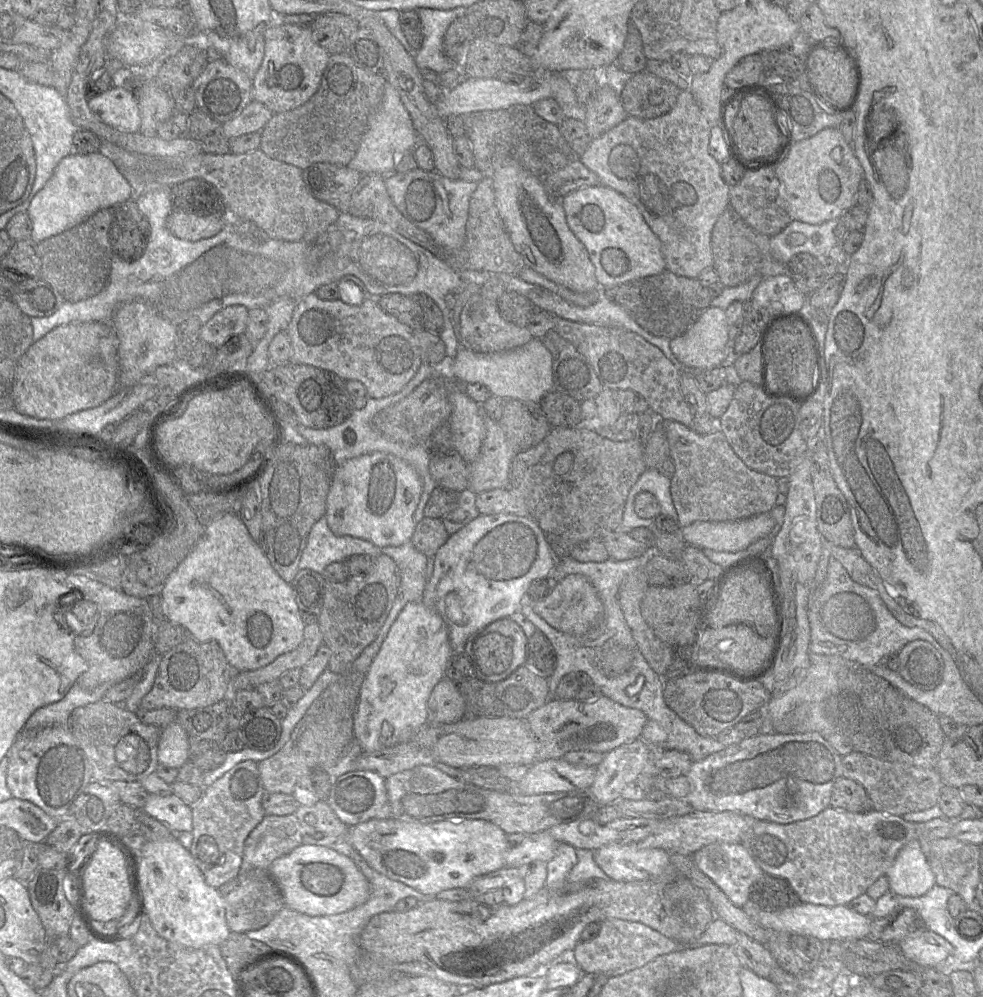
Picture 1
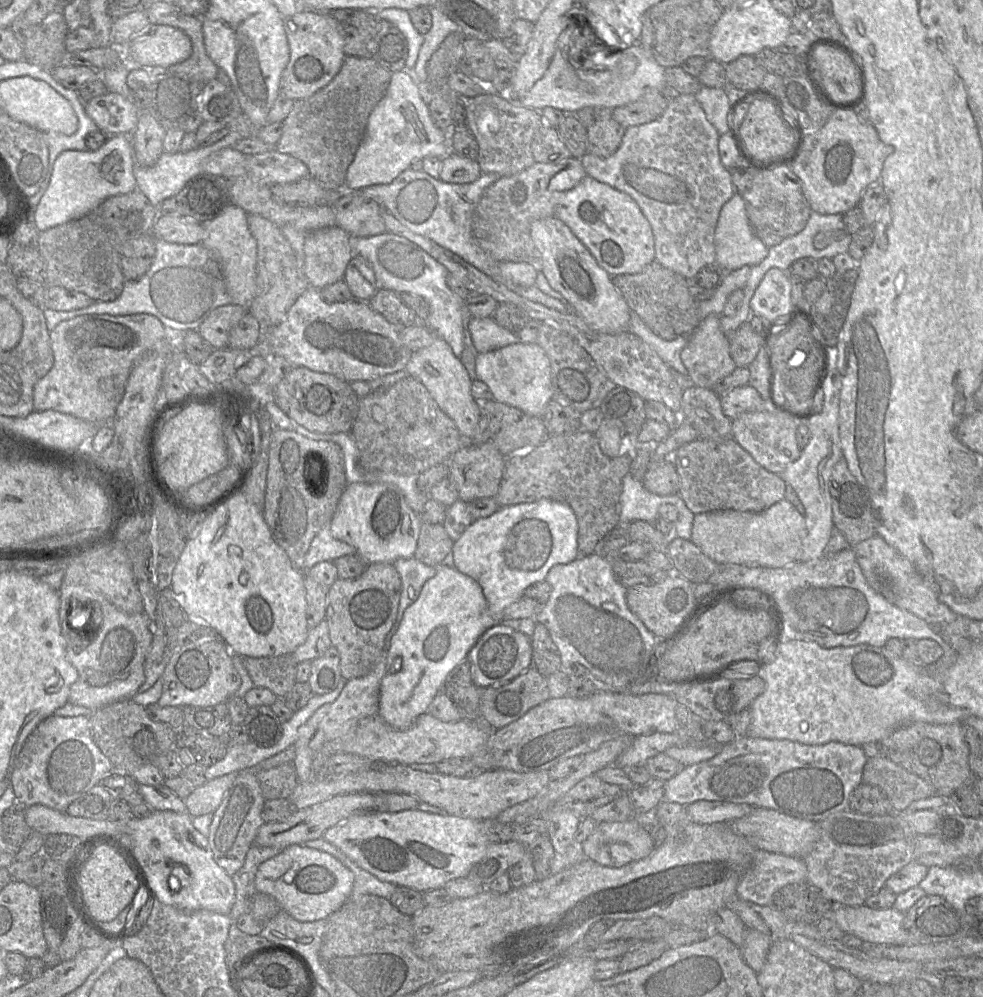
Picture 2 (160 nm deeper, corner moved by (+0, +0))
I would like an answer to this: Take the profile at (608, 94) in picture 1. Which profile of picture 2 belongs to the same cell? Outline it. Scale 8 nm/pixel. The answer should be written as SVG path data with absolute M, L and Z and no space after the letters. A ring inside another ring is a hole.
M601 109L601 117L587 128L587 152L601 158L614 154L619 146L625 129L611 115L612 109Z

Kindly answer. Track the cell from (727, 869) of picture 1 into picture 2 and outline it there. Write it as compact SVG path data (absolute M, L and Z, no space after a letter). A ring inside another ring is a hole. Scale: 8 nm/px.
M756 850L750 868L737 886L737 898L770 906L776 891L788 884L806 882L806 878L803 859Z

